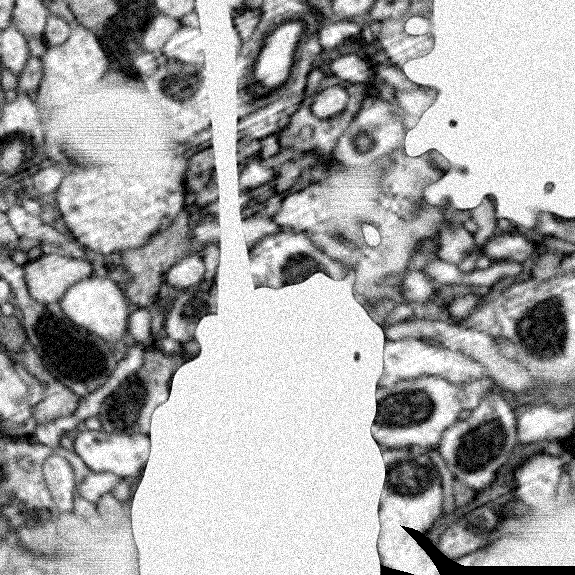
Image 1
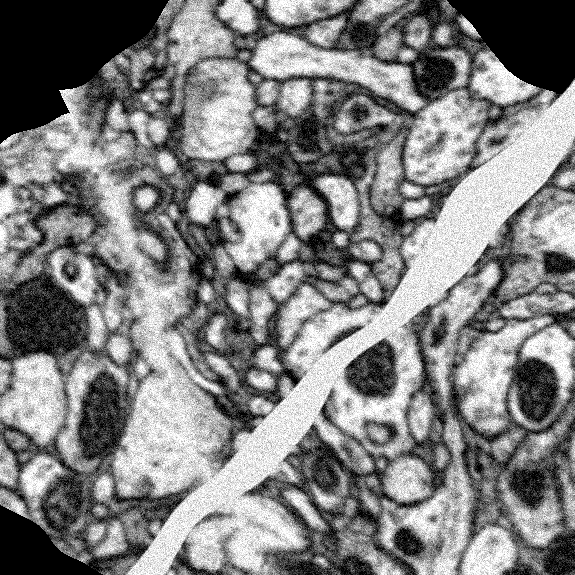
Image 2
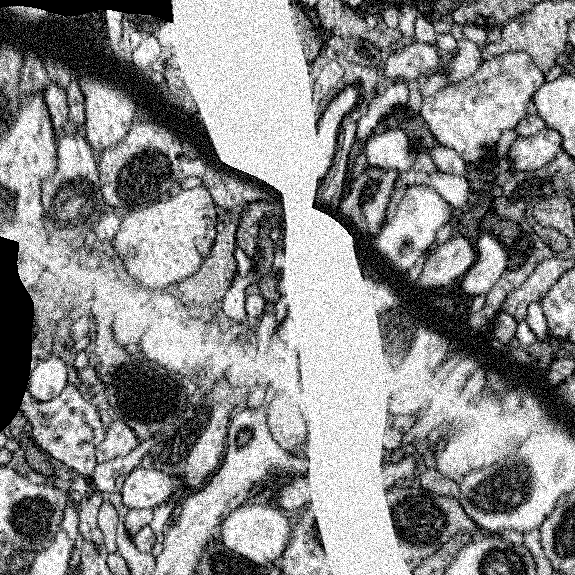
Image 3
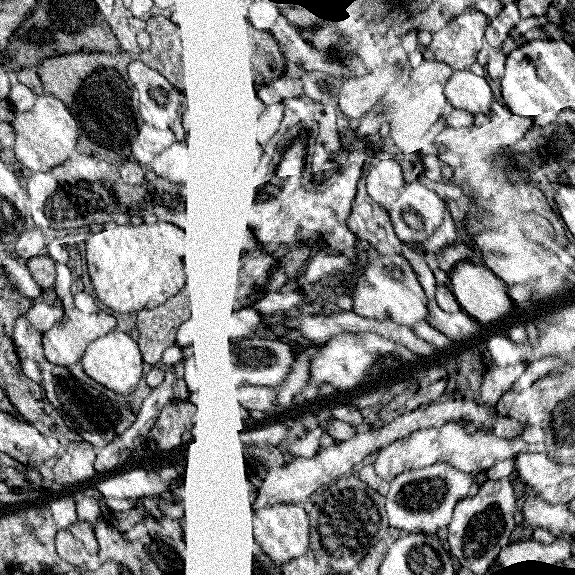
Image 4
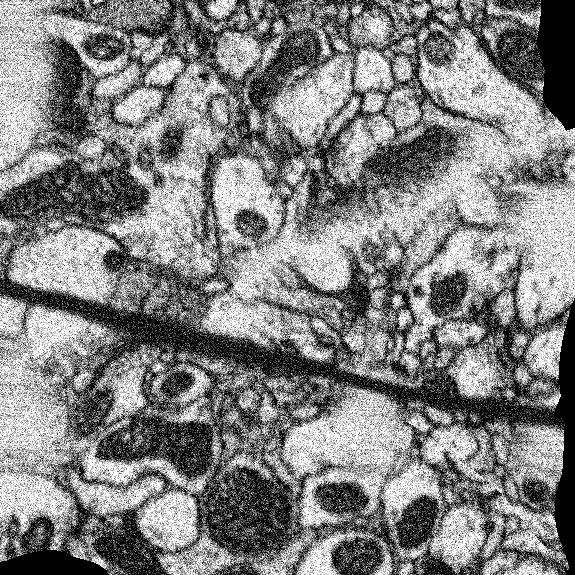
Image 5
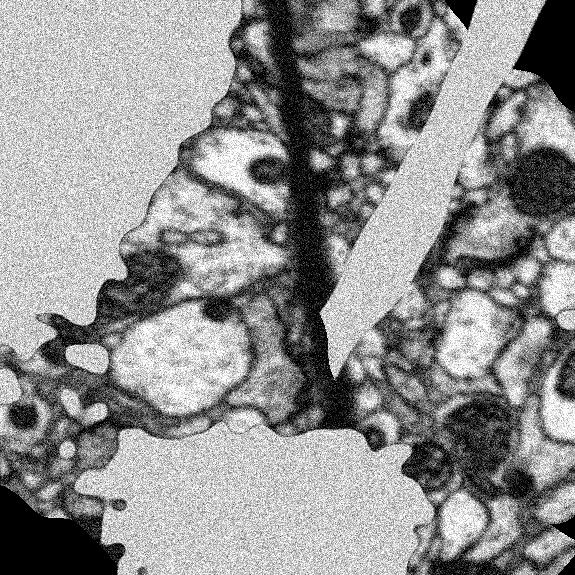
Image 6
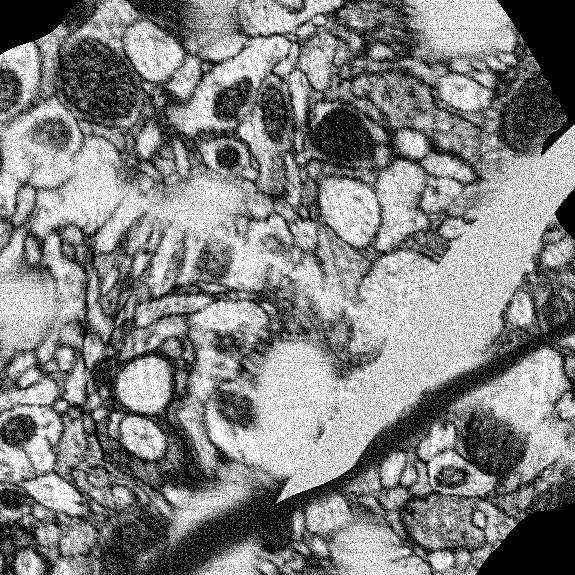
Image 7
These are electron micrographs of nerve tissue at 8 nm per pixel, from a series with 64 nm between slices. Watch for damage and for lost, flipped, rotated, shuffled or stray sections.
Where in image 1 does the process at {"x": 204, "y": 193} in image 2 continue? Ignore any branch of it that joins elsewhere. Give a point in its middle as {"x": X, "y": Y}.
{"x": 351, "y": 67}

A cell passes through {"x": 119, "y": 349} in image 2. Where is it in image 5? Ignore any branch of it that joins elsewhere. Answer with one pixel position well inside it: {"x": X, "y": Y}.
{"x": 92, "y": 146}

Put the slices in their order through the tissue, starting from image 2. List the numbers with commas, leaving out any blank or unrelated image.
2, 3, 1, 4, 7, 5, 6

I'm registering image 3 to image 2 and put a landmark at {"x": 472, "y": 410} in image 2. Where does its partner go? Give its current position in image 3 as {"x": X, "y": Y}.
{"x": 442, "y": 443}

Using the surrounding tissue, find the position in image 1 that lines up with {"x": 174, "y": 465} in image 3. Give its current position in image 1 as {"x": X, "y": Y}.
{"x": 123, "y": 432}

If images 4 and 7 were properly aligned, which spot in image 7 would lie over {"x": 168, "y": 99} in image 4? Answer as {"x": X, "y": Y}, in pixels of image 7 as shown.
{"x": 439, "y": 477}

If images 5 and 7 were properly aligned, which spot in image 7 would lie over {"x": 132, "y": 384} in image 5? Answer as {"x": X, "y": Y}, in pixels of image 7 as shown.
{"x": 259, "y": 152}

